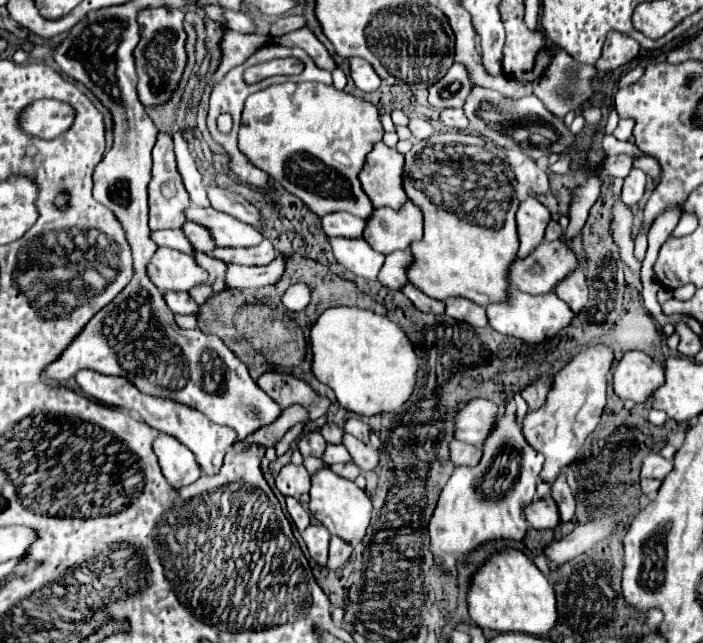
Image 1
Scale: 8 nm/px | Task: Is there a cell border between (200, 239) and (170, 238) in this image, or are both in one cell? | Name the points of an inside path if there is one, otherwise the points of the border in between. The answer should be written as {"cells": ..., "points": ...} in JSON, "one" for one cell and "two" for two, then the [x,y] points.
{"cells":"two","points":[[182,229],[184,235],[186,235],[187,237],[187,240],[191,243],[191,246],[194,247],[195,252]]}

